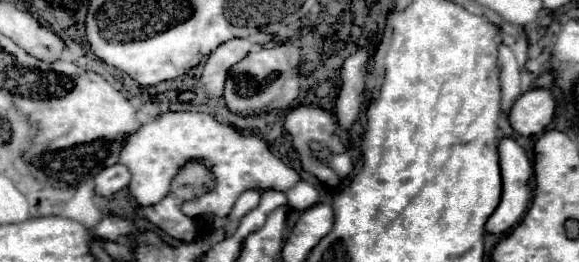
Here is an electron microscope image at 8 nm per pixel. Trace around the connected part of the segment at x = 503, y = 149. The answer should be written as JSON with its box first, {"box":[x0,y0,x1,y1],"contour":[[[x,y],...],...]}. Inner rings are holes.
{"box":[486,139,532,233],"contour":[[[500,139],[498,143],[498,155],[500,155],[500,171],[502,171],[502,199],[496,211],[490,215],[486,223],[488,233],[504,233],[506,229],[512,229],[518,225],[518,221],[528,211],[532,193],[530,193],[530,179],[532,179],[532,161],[528,159],[526,151],[514,141],[514,139]]]}

